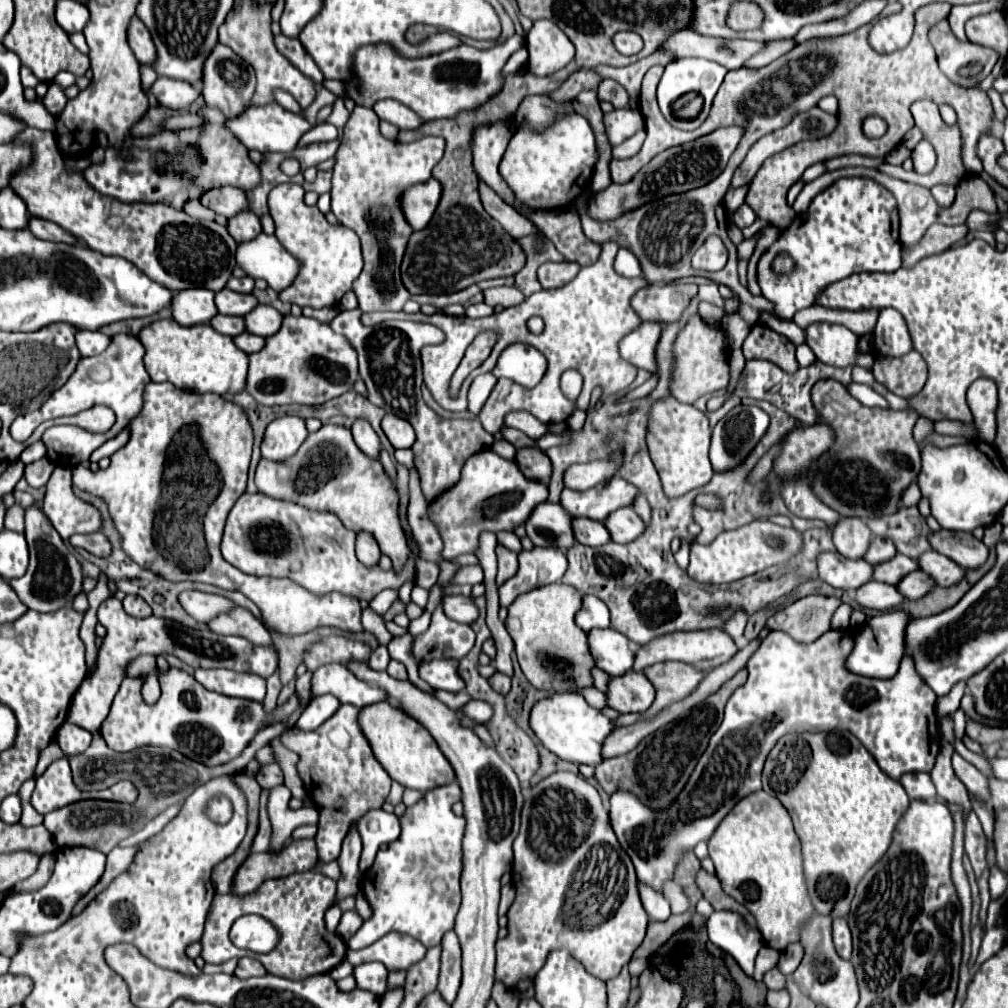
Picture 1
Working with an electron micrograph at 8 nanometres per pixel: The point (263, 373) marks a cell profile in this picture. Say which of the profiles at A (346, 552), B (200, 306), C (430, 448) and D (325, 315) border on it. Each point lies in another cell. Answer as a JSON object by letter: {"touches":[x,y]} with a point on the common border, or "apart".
{"A":"apart","B":"apart","C":{"touches":[349,344]},"D":{"touches":[315,319]}}

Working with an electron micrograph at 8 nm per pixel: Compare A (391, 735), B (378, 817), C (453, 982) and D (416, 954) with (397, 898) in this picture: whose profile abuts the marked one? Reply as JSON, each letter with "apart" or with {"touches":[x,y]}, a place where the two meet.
{"A":{"touches":[439,785]},"B":{"touches":[399,833]},"C":{"touches":[443,935]},"D":{"touches":[389,933]}}

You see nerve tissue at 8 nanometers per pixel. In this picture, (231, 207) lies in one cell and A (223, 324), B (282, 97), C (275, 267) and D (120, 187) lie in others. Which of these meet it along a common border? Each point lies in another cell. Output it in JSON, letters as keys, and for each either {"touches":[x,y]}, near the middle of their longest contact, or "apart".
{"A":"apart","B":"apart","C":"apart","D":{"touches":[222,186]}}

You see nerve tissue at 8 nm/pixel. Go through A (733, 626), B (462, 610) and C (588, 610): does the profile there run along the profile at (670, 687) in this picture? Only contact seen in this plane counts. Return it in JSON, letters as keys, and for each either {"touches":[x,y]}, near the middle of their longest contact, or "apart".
{"A":"apart","B":"apart","C":"apart"}

